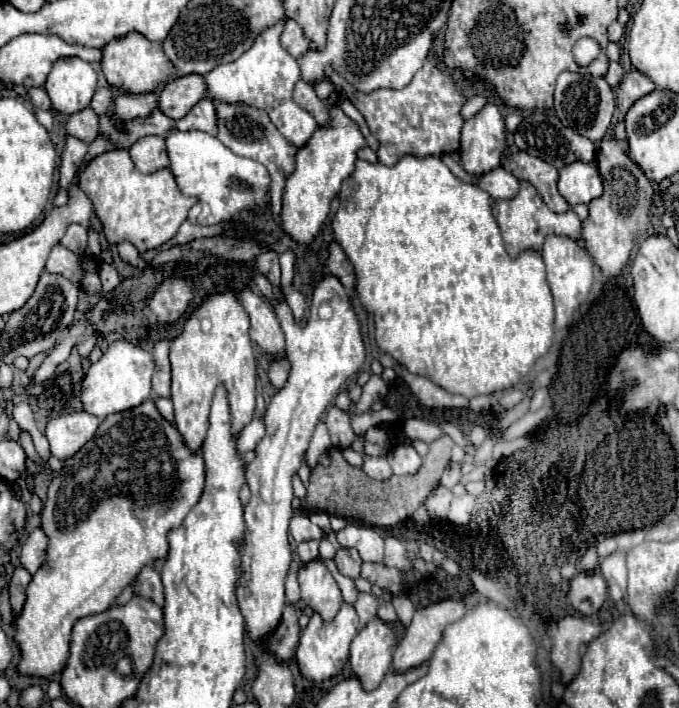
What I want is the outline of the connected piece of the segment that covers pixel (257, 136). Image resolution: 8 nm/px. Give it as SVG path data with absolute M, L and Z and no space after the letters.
M216 103L216 113L218 113L218 139L232 149L234 153L254 159L258 163L262 163L268 173L270 173L270 209L274 215L274 221L278 223L278 227L282 229L282 219L280 219L280 209L282 209L282 193L284 193L284 183L286 179L292 175L294 171L294 159L298 149L294 149L292 145L288 145L288 141L282 137L282 133L278 133L276 125L270 121L268 113L262 109L254 109L250 105L230 105L230 103Z

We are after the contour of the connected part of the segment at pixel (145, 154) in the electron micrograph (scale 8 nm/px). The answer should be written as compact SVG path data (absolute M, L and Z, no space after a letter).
M142 137L130 147L130 157L140 173L154 173L168 167L168 153L162 137Z

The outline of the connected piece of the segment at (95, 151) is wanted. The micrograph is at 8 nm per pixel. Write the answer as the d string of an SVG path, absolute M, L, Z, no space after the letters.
M98 137L96 141L90 143L90 153L84 157L84 161L90 161L90 159L94 159L96 155L100 155L100 153L104 153L104 151L110 151L110 149L114 149L114 147L110 145L110 141L106 141L106 137Z

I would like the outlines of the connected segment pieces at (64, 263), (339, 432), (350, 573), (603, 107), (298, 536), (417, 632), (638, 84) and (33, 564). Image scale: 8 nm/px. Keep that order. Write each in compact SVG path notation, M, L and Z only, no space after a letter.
M56 245L56 247L50 251L48 263L46 263L46 271L64 275L64 277L70 279L74 285L78 285L78 289L82 289L82 275L84 275L82 257L76 255L76 253L72 253L72 251L68 251L66 247Z
M338 407L328 409L326 425L328 425L334 447L350 447L354 443L354 439L356 439L356 433L352 431L348 417L350 417L350 413L340 411Z
M346 547L338 549L338 553L336 553L334 561L336 561L336 565L338 565L338 571L340 571L342 575L346 575L346 577L352 577L352 579L360 577L362 559L360 559L360 555L358 555L358 551L356 551L356 549L346 549Z
M562 71L558 75L554 89L554 111L556 117L562 121L562 125L598 143L604 139L610 127L614 109L616 109L616 97L612 87L604 81L604 77L592 77L590 73L574 73L574 71Z
M298 513L298 515L294 515L294 517L290 519L290 533L292 533L292 537L294 537L296 543L308 541L308 539L320 541L322 535L324 535L322 529L320 529L318 525L314 525L314 523L308 519L308 515L304 515L304 513Z
M446 599L442 603L434 603L434 605L428 605L424 609L418 609L414 613L414 617L412 617L412 623L406 627L406 633L404 633L402 641L398 643L398 647L394 651L392 671L394 673L406 673L406 671L410 671L410 669L426 663L432 657L436 645L440 643L446 625L458 621L464 615L464 611L466 611L464 603L462 601L452 601L452 599Z
M632 69L616 87L616 95L618 95L618 109L622 113L626 113L638 99L642 99L644 95L652 93L656 89L656 85L644 77L640 71Z
M42 527L34 529L22 545L22 553L20 553L22 567L28 569L30 573L36 573L46 559L46 545L48 545L48 537L42 531Z

